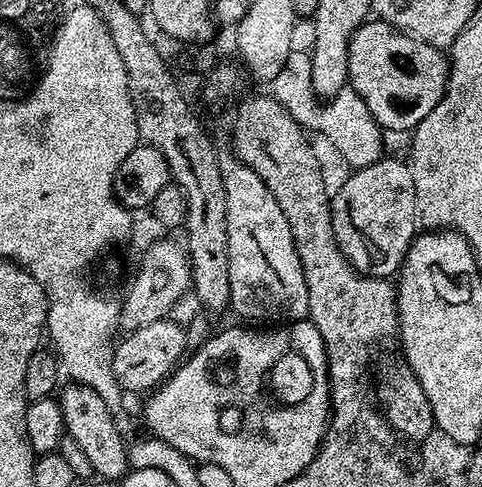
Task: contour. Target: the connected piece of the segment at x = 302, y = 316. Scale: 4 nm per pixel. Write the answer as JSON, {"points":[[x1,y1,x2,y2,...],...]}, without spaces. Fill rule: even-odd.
{"points":[[220,157,219,167,225,183,230,309,253,324,304,321,309,316,308,284,281,206,265,182,238,158]]}

